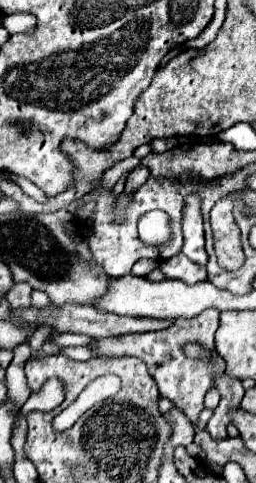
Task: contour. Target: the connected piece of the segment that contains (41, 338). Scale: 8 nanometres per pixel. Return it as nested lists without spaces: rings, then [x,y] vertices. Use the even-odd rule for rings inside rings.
[[[42,325],[37,328],[35,333],[30,337],[29,344],[31,347],[31,358],[36,358],[39,350],[47,341],[53,328],[49,325]]]

